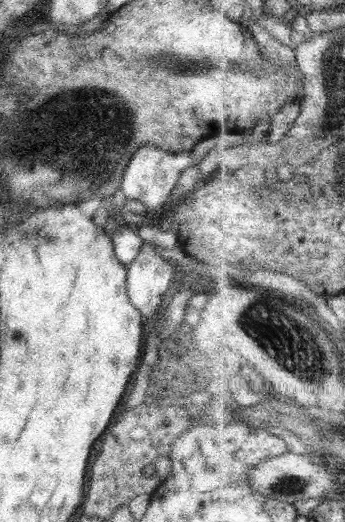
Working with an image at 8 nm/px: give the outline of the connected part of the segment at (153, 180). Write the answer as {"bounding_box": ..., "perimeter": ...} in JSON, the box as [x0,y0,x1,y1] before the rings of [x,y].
{"bounding_box":[119,145,200,213],"perimeter":[[[154,145],[138,147],[128,159],[123,175],[119,180],[119,191],[127,200],[137,200],[143,205],[145,213],[155,213],[163,203],[169,203],[171,190],[175,186],[179,174],[195,162],[200,162],[191,152],[171,153]]]}

